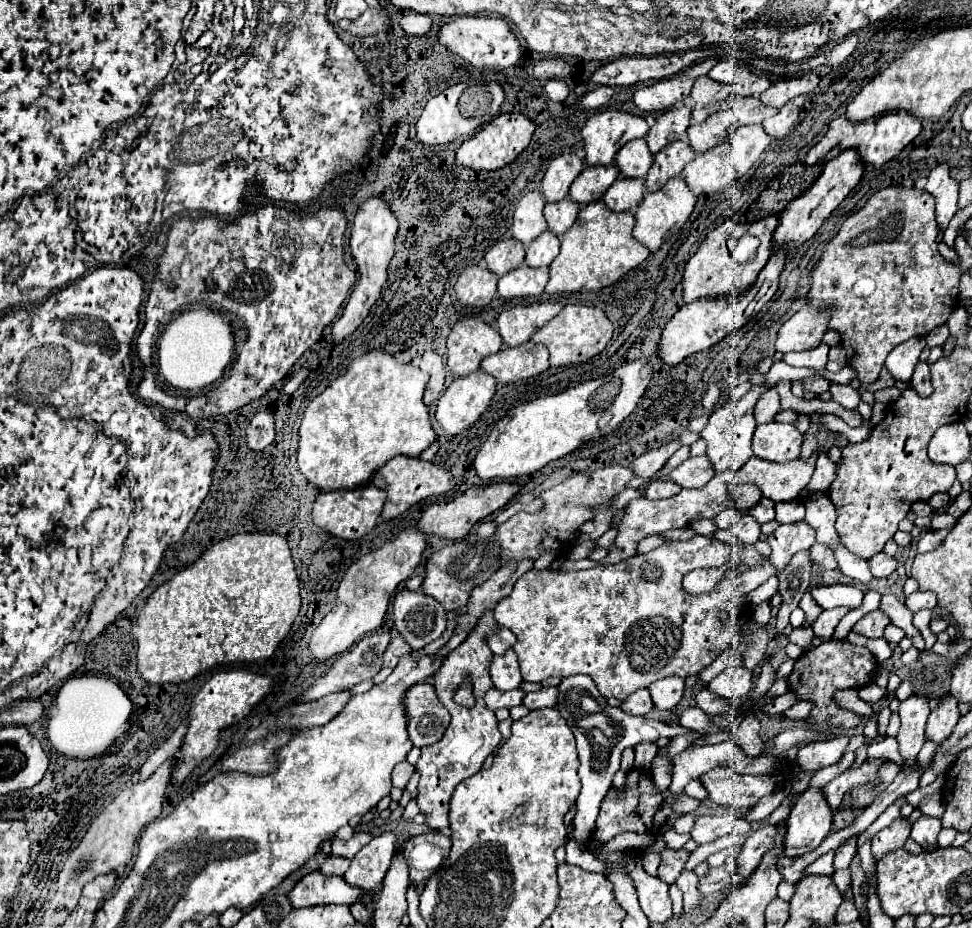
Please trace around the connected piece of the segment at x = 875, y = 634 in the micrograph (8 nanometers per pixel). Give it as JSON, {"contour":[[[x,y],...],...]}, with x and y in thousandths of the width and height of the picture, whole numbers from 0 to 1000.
{"contour":[[[898,657],[878,675],[878,681],[894,685],[894,688],[904,688],[908,685],[908,677],[913,672],[915,672],[915,666],[906,657]]]}

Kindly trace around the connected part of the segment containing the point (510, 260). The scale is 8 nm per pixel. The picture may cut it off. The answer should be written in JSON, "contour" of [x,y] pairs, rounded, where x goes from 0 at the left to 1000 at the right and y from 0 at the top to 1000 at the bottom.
{"contour":[[[517,259],[505,265],[497,278],[501,289],[511,297],[517,297],[530,289],[538,287],[540,280],[540,265],[534,259]]]}

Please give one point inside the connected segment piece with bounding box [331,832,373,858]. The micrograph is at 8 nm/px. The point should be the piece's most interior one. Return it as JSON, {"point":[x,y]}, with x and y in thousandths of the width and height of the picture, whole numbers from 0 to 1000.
{"point":[358,914]}

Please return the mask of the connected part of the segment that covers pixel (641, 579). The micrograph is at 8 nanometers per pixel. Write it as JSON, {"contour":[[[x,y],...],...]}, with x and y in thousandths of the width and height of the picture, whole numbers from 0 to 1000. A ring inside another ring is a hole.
{"contour":[[[715,578],[707,584],[686,582],[668,597],[655,597],[637,608],[616,608],[596,616],[544,614],[532,625],[528,638],[511,649],[509,668],[532,685],[528,700],[534,707],[538,733],[559,735],[565,728],[581,731],[590,726],[606,726],[622,752],[631,750],[643,754],[653,744],[666,741],[678,731],[690,726],[707,731],[709,726],[721,724],[750,698],[754,688],[758,688],[762,672],[771,668],[764,642],[783,631],[797,619],[797,614],[791,603],[785,610],[771,612],[766,616],[748,614],[750,610],[754,610],[754,591],[750,584],[738,582],[736,578]],[[731,610],[746,614],[738,636],[717,642],[707,640],[701,631],[703,621],[715,612]]]}

